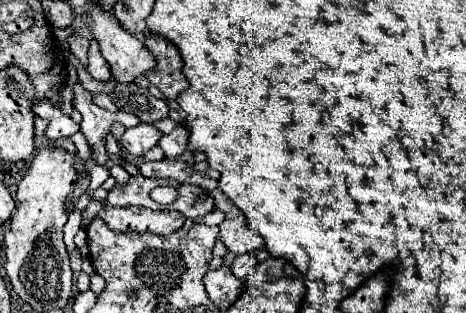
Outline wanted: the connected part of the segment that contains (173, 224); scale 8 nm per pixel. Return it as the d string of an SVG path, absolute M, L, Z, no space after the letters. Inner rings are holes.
M91 200L83 212L81 228L85 230L95 218L101 218L115 232L151 232L151 234L171 234L183 226L185 216L181 212L161 212L139 206L113 208L103 200Z

